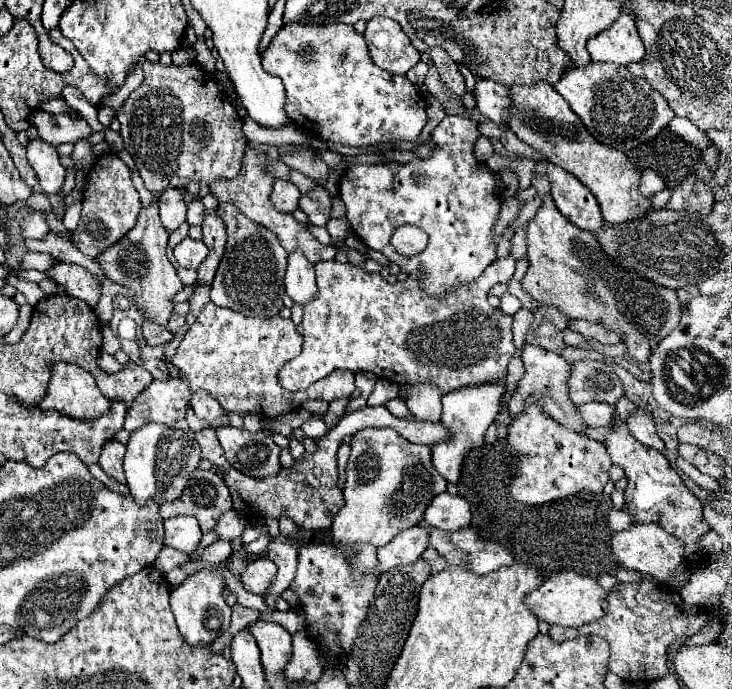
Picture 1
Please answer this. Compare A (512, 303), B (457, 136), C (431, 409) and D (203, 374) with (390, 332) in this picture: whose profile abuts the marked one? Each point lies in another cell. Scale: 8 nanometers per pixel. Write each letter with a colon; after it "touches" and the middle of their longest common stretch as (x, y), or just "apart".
A: touches (504, 312)
B: touches (449, 291)
C: touches (427, 382)
D: touches (310, 384)

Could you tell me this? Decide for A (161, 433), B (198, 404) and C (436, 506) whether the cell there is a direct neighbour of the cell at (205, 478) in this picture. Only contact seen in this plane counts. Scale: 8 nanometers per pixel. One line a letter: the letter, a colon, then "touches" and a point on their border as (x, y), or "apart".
A: touches (185, 485)
B: apart
C: apart

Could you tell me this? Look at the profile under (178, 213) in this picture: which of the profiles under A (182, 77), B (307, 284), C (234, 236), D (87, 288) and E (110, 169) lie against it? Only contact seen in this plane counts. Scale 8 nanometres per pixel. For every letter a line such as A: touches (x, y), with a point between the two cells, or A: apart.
A: touches (173, 188)
B: apart
C: apart
D: apart
E: apart

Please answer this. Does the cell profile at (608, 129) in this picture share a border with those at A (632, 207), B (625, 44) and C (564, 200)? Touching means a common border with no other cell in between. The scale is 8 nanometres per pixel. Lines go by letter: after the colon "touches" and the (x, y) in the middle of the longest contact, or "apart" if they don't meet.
A: touches (584, 124)
B: touches (609, 62)
C: apart

